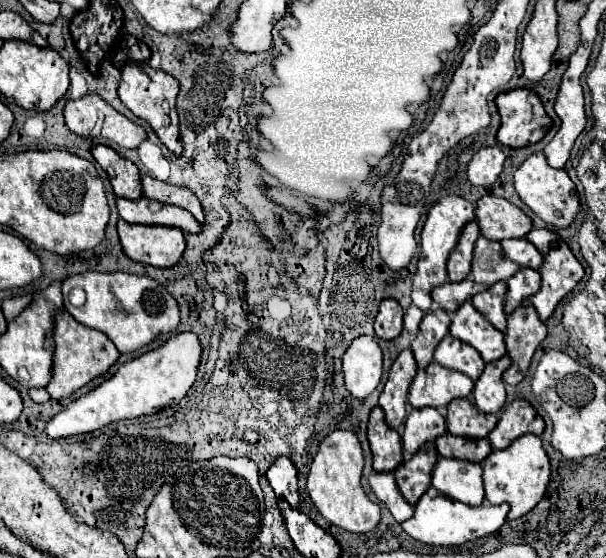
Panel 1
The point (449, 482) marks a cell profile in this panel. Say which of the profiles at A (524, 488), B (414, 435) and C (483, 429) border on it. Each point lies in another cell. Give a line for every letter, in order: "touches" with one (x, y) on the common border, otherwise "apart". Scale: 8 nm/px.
A: touches (482, 480)
B: apart
C: apart

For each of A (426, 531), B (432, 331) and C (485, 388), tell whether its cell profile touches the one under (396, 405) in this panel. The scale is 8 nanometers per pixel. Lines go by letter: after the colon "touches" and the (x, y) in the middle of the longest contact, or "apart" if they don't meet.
A: apart
B: touches (414, 359)
C: apart

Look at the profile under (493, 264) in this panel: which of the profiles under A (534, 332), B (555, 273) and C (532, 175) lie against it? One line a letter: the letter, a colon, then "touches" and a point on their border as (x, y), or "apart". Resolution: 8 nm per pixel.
A: apart
B: apart
C: apart

